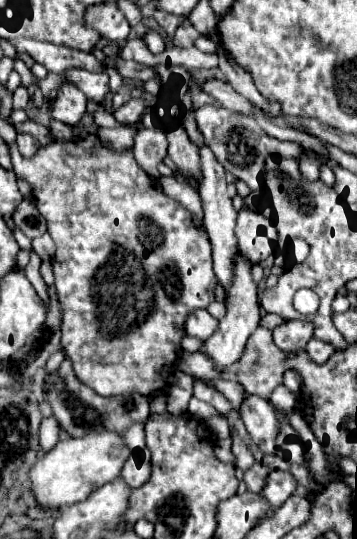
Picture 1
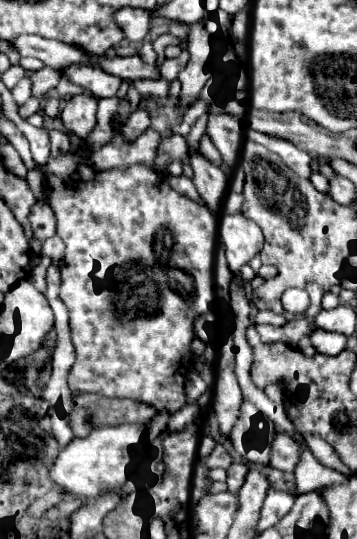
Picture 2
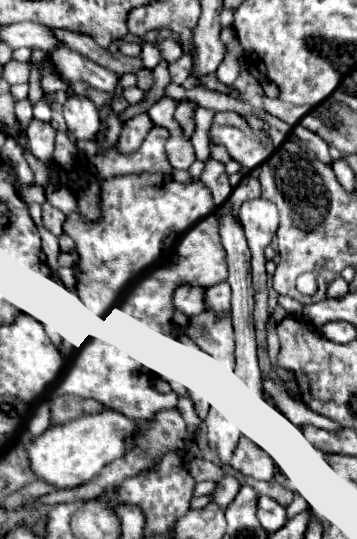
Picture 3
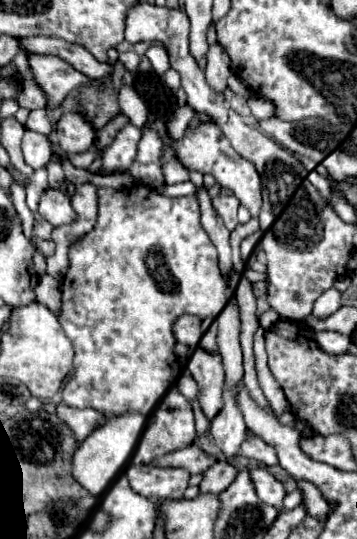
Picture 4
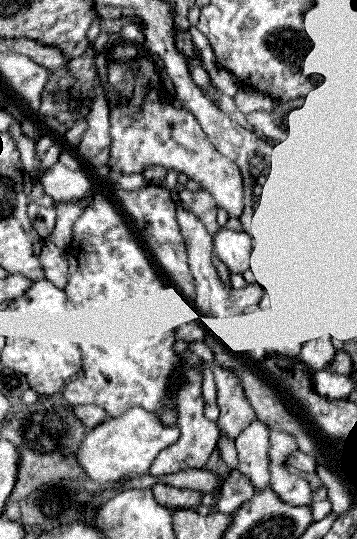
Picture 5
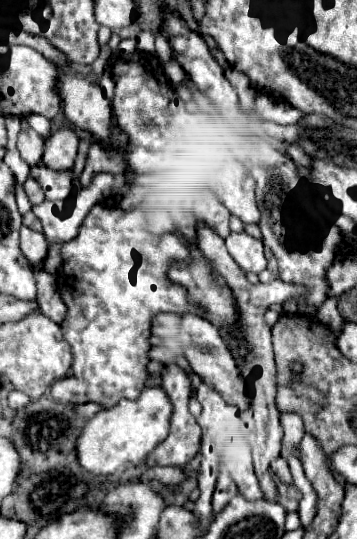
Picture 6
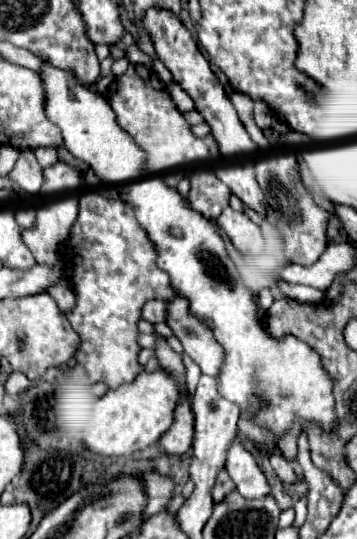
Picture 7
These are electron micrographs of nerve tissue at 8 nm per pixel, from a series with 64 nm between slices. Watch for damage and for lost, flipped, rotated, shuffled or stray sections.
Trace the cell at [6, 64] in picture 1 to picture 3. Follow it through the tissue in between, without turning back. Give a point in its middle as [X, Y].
[14, 73]

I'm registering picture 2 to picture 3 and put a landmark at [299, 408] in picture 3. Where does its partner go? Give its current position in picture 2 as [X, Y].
[283, 424]

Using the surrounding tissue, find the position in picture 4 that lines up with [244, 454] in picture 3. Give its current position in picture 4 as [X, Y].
[249, 437]

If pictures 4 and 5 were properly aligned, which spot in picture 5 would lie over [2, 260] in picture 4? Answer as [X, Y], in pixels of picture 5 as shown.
[3, 232]

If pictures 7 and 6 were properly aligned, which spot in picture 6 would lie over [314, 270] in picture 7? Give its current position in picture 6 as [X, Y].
[315, 282]

